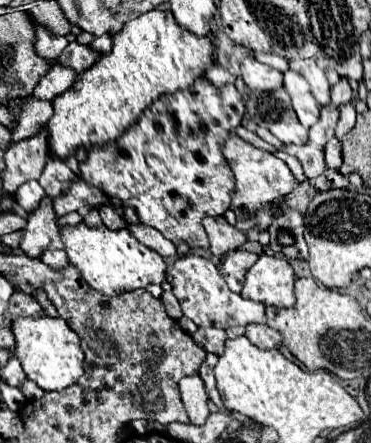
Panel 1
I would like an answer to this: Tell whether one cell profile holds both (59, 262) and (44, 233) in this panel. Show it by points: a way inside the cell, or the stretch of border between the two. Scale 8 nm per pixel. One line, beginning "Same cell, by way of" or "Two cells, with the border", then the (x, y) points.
Two cells, with the border (40, 258), (41, 254), (45, 250), (64, 249)

